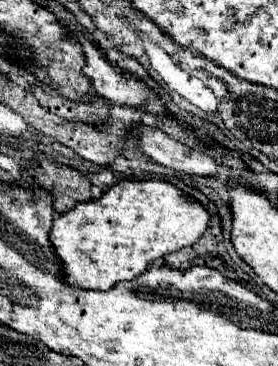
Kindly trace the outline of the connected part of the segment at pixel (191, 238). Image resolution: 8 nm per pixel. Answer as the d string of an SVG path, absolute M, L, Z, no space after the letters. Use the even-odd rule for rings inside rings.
M122 180L100 200L80 202L60 214L50 242L62 260L64 280L74 288L110 290L120 280L134 280L154 260L192 246L206 230L210 214L180 188L164 180Z

